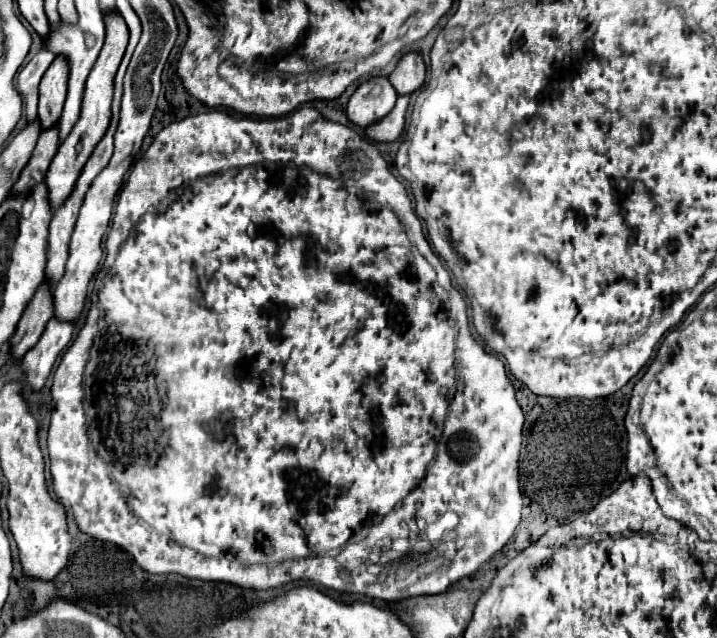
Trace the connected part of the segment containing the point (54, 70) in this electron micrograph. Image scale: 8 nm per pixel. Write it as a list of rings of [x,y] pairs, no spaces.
[[[58,54],[40,82],[40,104],[38,104],[38,118],[42,128],[50,128],[58,122],[64,100],[66,100],[66,86],[68,84],[68,60],[66,56]]]

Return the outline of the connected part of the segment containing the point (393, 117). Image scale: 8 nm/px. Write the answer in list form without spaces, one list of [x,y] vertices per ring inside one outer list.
[[[408,94],[398,96],[396,106],[390,110],[390,114],[386,114],[382,120],[378,120],[378,122],[374,122],[374,124],[370,124],[366,128],[368,138],[372,138],[376,142],[392,142],[392,140],[396,140],[404,130],[404,116],[406,116],[408,100],[410,100]]]

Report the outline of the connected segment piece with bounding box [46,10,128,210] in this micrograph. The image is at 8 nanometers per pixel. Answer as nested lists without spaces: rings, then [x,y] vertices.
[[[112,10],[112,14],[106,14],[104,24],[106,24],[106,42],[104,42],[100,56],[98,56],[98,60],[96,60],[96,64],[94,64],[88,80],[86,80],[86,92],[84,92],[84,100],[82,100],[80,118],[74,124],[68,138],[60,144],[58,154],[54,156],[54,162],[50,164],[50,170],[46,174],[46,184],[50,190],[50,202],[54,202],[54,210],[72,192],[74,182],[80,176],[80,170],[84,168],[86,160],[90,158],[92,150],[102,140],[102,136],[106,134],[108,124],[110,124],[110,102],[112,102],[112,90],[114,90],[114,74],[116,74],[120,60],[124,56],[124,50],[128,46],[128,26],[126,26],[126,22],[118,10]]]

